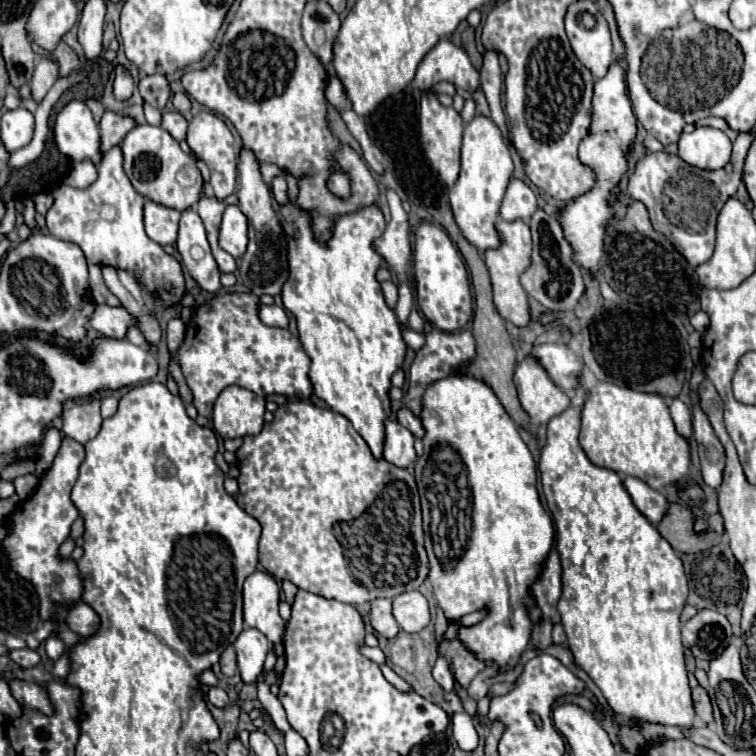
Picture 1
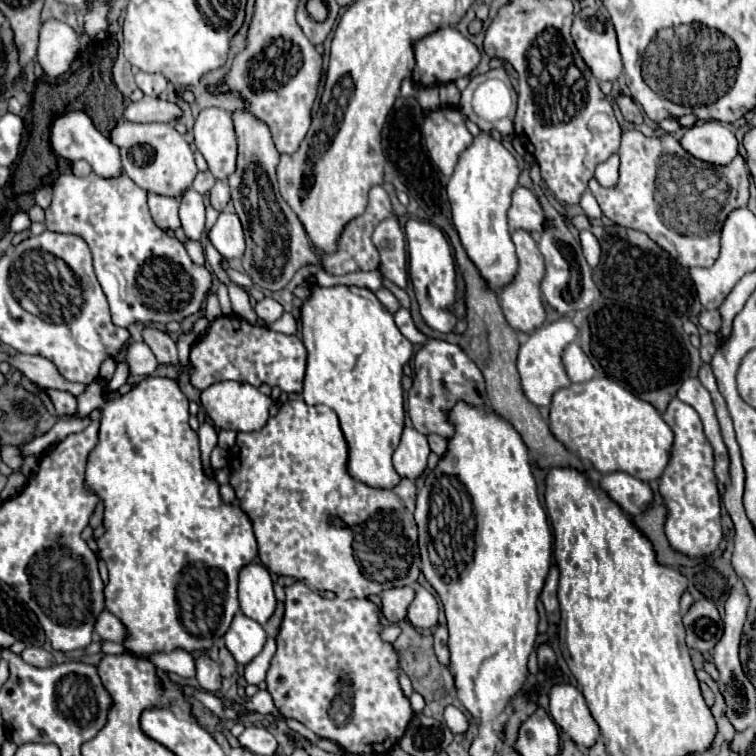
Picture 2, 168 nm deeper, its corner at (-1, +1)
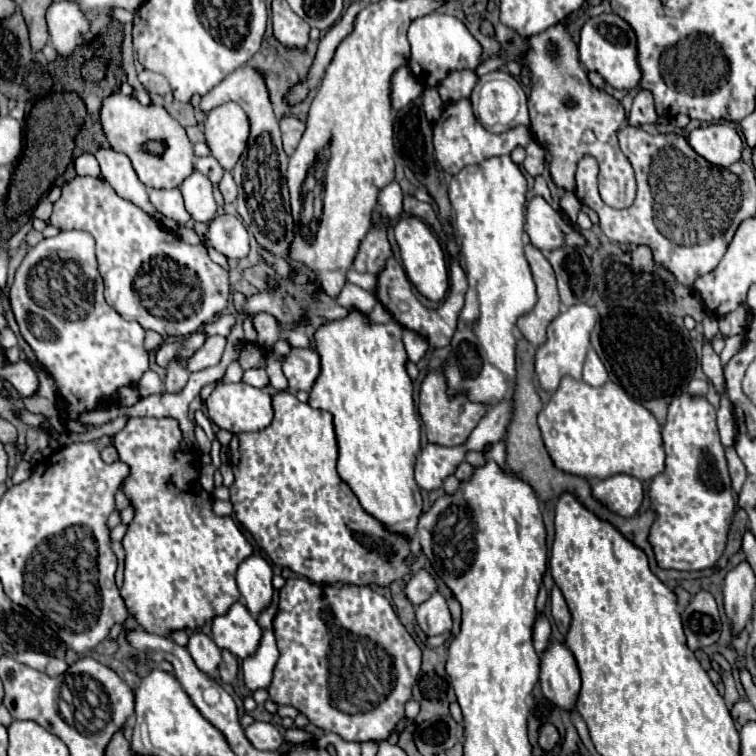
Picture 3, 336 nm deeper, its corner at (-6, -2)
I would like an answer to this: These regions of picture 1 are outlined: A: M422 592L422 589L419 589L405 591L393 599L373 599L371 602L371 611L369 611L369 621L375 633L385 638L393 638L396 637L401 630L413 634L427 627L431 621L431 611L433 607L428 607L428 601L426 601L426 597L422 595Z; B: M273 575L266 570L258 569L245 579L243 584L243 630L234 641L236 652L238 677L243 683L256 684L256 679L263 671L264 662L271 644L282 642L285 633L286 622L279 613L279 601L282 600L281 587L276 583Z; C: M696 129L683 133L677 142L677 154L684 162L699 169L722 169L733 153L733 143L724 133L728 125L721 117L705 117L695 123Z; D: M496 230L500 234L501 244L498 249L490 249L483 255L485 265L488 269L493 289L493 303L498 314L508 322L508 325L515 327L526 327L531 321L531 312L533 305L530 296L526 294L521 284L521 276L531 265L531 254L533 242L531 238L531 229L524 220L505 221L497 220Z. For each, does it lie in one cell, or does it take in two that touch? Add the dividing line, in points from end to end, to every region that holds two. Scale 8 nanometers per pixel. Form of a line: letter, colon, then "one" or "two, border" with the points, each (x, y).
A: two, border (393, 599), (393, 618), (401, 629)
B: two, border (245, 626), (257, 628), (270, 644)
C: two, border (696, 127), (708, 125), (723, 131)
D: one

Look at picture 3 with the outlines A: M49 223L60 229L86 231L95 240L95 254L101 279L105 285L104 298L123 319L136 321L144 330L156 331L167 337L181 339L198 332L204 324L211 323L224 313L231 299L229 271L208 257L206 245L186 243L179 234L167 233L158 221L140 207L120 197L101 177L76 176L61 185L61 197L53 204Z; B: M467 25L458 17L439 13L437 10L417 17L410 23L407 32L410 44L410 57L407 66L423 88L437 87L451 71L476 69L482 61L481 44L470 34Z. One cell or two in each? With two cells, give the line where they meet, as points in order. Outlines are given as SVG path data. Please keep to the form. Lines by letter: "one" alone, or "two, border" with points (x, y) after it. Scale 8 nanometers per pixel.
A: one
B: one

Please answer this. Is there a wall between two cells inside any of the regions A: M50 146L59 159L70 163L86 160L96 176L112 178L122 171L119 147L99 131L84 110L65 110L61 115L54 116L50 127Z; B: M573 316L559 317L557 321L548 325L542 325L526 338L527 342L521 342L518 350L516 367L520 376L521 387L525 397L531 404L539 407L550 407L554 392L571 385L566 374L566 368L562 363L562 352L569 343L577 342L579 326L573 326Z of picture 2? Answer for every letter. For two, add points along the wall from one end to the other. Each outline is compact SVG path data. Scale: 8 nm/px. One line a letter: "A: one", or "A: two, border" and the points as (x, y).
A: one
B: one

